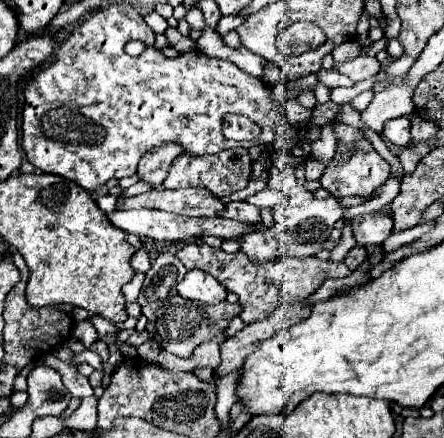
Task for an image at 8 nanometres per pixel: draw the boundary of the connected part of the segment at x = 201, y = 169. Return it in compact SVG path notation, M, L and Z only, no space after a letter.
M231 148L213 156L189 156L183 152L173 160L167 178L163 180L163 188L175 190L183 186L201 186L201 188L209 188L215 196L227 196L247 186L251 178L251 164L253 160L245 148Z

